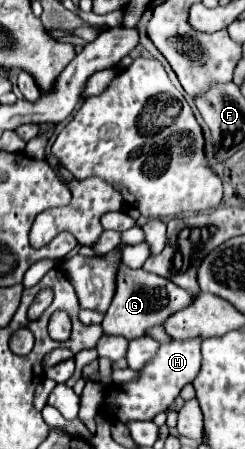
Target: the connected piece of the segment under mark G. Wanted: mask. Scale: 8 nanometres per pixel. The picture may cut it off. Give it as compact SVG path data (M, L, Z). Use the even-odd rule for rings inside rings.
M120 264L116 270L116 292L102 320L102 328L104 328L104 334L120 334L126 340L134 340L144 336L148 328L162 324L170 314L186 308L190 302L192 302L192 294L178 288L170 280L164 280L162 276L156 276L144 270L132 270Z

